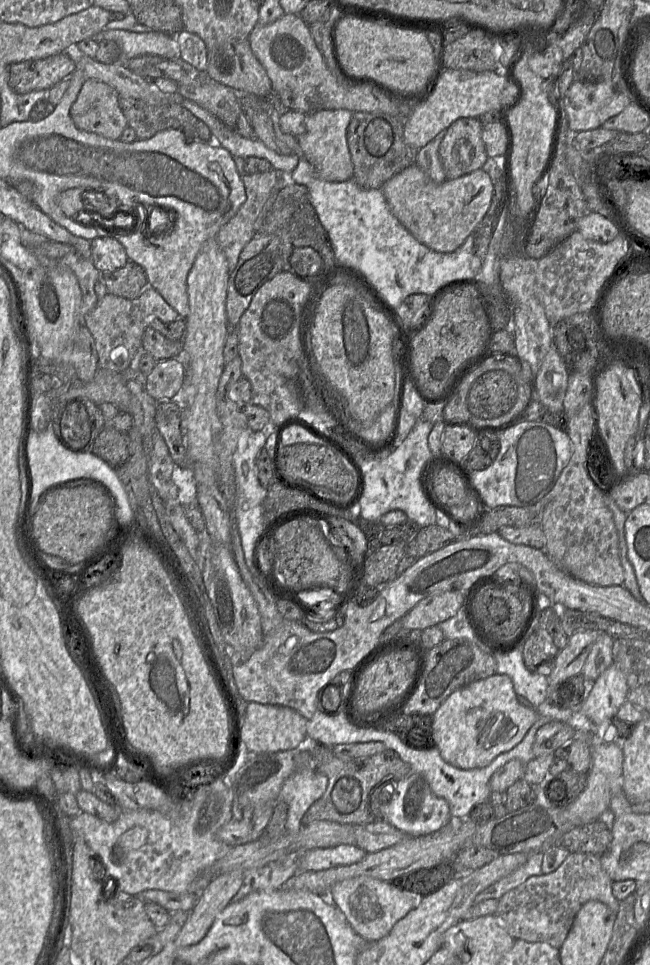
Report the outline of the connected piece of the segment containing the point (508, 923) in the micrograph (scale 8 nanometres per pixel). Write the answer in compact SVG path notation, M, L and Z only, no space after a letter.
M572 852L555 871L531 876L497 901L496 915L509 935L532 943L546 943L559 949L565 941L573 921L584 904L591 900L604 903L610 913L617 914L619 900L613 895L613 880L603 869L600 857Z

